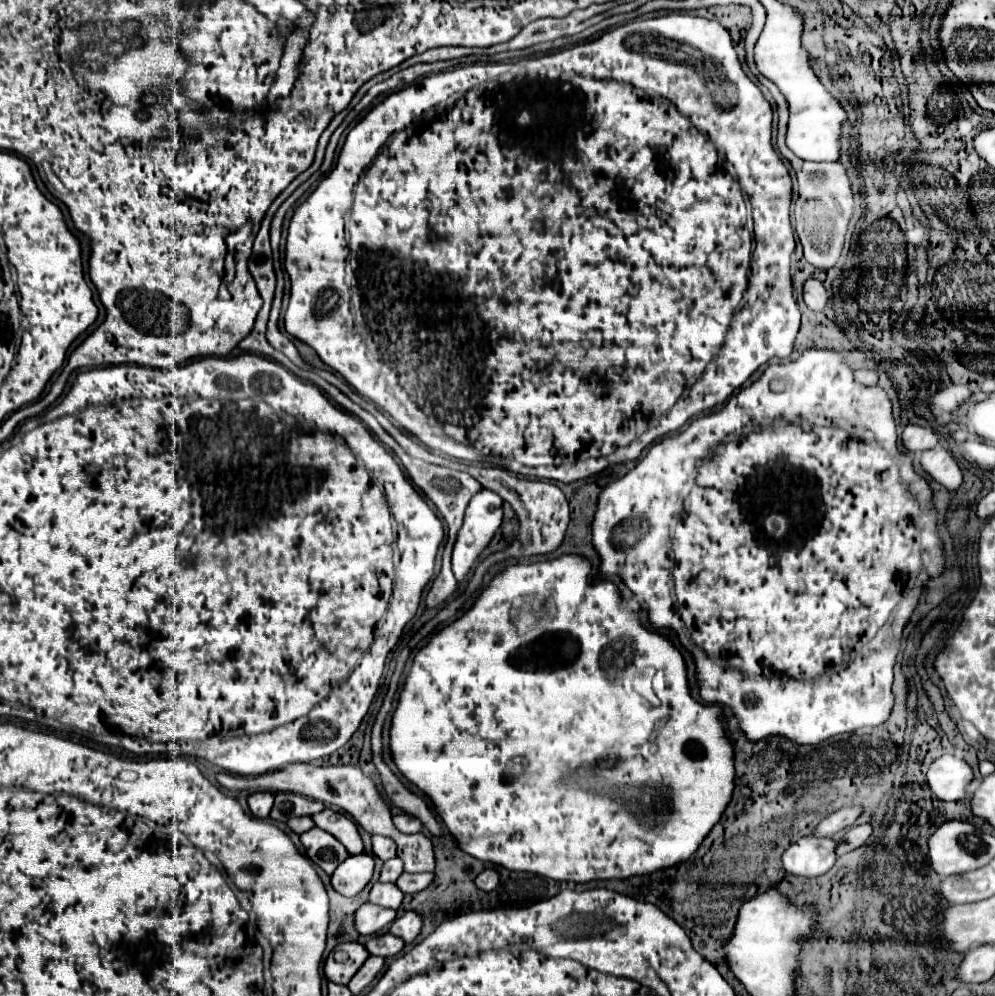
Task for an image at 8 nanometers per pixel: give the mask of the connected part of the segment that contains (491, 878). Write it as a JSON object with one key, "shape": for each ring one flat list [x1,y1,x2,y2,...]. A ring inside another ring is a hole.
{"shape":[[494,868,484,870,484,872,478,874,478,878,476,878,476,886,478,886,480,890,494,890,494,888,498,886,498,882,500,882,500,874,498,874]]}

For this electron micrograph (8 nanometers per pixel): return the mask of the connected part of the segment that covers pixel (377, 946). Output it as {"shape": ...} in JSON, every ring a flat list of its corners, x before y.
{"shape":[[390,932,378,934,378,936,374,936,374,938,370,938,370,940,366,942,368,952,374,954,374,956,382,956,382,958,392,958,392,956,400,954,404,946,406,946,406,944,404,944,398,936,390,934]]}

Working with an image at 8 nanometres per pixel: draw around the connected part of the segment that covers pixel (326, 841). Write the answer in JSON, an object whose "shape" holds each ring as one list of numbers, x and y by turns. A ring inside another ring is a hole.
{"shape":[[318,826,304,832,300,836,300,840,306,848,308,858,314,864,318,864,326,874,332,874,336,870,336,866,348,858,348,850,344,848,344,844]]}

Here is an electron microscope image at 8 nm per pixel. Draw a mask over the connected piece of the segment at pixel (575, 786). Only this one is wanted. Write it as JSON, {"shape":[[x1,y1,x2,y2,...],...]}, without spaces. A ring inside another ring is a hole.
{"shape":[[562,556,562,558,556,558,556,560,544,560,544,562,538,562,538,564,530,564,530,566,510,566,510,568,508,568,508,570,506,570,506,572,502,572,502,574,500,574,500,576,496,576,496,578,494,578,494,580,492,580,492,582,490,582,490,586,488,586,488,588,486,588,486,590,484,590,484,592,482,592,482,594,480,594,480,598,478,598,478,600,476,600,476,604,474,604,474,606,472,606,472,608,470,608,470,610,468,610,468,612,466,612,466,614,462,614,462,616,460,616,460,618,456,618,456,620,454,620,454,622,452,622,452,624,448,624,448,626,444,626,444,628,442,628,442,630,440,630,440,632,438,632,438,634,436,634,436,636,432,636,432,640,430,640,430,642,428,642,428,644,426,644,426,646,424,646,424,648,422,648,422,650,420,650,420,652,418,652,418,654,416,654,416,658,414,658,414,664,412,664,412,670,410,670,410,674,408,674,408,678,406,678,406,682,404,682,404,688,402,688,402,692,400,692,400,700,398,700,398,708,396,708,396,712,394,712,394,718,392,718,392,728,390,728,390,748,392,748,392,756,394,756,394,764,396,764,396,766,398,766,398,770,400,770,400,772,402,772,402,774,404,774,404,776,406,776,406,778,408,778,408,780,410,780,410,782,414,782,414,784,416,784,416,786,418,786,418,788,420,788,420,790,422,790,422,792,424,792,424,794,426,794,426,796,428,796,428,798,430,798,430,800,432,800,432,804,434,804,434,808,436,808,436,812,438,812,438,816,440,816,440,818,442,818,442,822,444,822,444,824,446,824,446,826,448,826,448,830,450,830,450,832,452,832,452,836,454,836,454,838,456,838,456,840,458,840,458,844,460,844,460,850,464,850,464,852,468,852,468,854,470,854,470,856,474,856,474,858,480,858,480,860,486,860,486,862,494,862,494,864,498,864,498,866,504,866,504,868,508,868,508,870,518,870,518,872,534,872,534,874,542,874,542,876,546,876,546,878,552,878,552,880,564,880,564,882,570,882,570,880,572,880,572,882,590,882,590,880,608,880,608,878,622,878,622,876,626,876,626,878,630,878,630,876,636,876,636,874,652,874,652,872,656,872,656,870,660,870,660,868,670,868,670,866,674,866,674,864,678,864,678,862,682,862,682,860,686,860,686,858,690,858,690,856,692,856,692,854,694,854,694,852,696,852,696,848,698,848,698,846,700,846,700,842,702,842,702,840,704,840,704,838,706,838,706,834,708,834,708,832,710,832,710,830,712,830,712,826,714,826,714,824,716,824,716,822,718,822,718,820,720,820,720,816,722,816,722,812,724,812,724,808,726,808,726,806,728,806,728,802,730,802,730,798,732,798,732,790,734,790,734,754,732,754,732,746,730,746,730,740,728,740,728,736,726,736,726,732,724,732,724,726,722,726,722,722,720,722,720,716,722,716,722,710,720,710,720,708,718,708,718,706,708,706,708,704,700,704,700,702,698,702,698,700,694,700,694,698,692,698,692,696,690,696,690,690,688,690,688,682,686,682,686,664,684,664,684,658,682,658,682,654,680,654,680,650,678,650,678,648,676,648,676,646,674,646,674,644,672,644,672,642,670,642,670,640,668,640,668,638,664,638,664,636,662,636,662,634,658,634,658,632,652,632,652,630,646,630,646,628,642,628,642,624,640,624,640,620,638,620,638,612,636,612,636,608,638,608,638,606,636,606,636,604,632,604,632,602,624,602,624,600,622,600,622,598,620,598,620,594,618,594,618,590,616,590,616,586,614,586,614,584,612,584,612,582,610,582,610,580,592,580,592,570,590,570,590,564,588,564,588,562,586,562,586,560,584,560,584,558,580,558,580,556],[648,666,650,666,650,668,654,668,654,670,656,670,656,694,658,694,658,698,660,698,660,706,652,706,652,704,650,704,650,702,648,702,648,700,644,700,644,698,642,698,642,696,640,696,640,694,636,694,636,690,634,690,634,688,632,688,632,678,634,678,634,674,638,674,638,672,642,672,642,670,644,670,644,668,648,668],[602,778,606,778,606,780,608,780,608,784,612,784,612,786,614,786,614,788,602,788,602,784,600,784,600,780,602,780]]}

